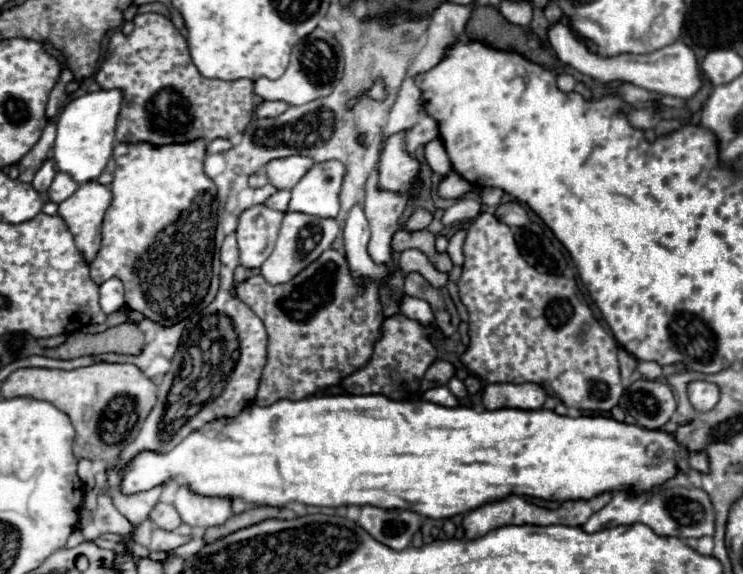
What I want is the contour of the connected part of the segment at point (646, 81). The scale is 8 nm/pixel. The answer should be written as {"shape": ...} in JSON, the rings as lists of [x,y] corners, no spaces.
{"shape":[[[556,22],[548,28],[548,42],[554,54],[564,62],[566,66],[572,66],[574,70],[598,80],[598,82],[630,82],[634,86],[642,86],[646,90],[654,90],[660,94],[676,96],[676,98],[690,98],[700,88],[700,74],[698,74],[698,62],[694,52],[684,42],[674,42],[670,46],[664,46],[652,54],[616,54],[616,56],[600,56],[588,50],[584,40],[580,40],[566,24]]]}

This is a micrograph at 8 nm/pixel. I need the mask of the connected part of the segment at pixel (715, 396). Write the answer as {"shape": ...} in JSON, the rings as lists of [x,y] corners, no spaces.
{"shape":[[[694,380],[688,384],[688,400],[698,412],[712,410],[720,400],[720,390],[716,384]]]}

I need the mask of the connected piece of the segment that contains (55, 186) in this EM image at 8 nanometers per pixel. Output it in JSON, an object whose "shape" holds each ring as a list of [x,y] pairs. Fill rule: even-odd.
{"shape":[[[58,172],[56,178],[54,178],[54,182],[52,182],[52,186],[50,186],[50,190],[48,190],[48,196],[50,196],[52,202],[60,204],[60,202],[66,200],[70,194],[74,194],[74,192],[78,190],[78,186],[80,186],[80,184],[78,184],[70,174]]]}

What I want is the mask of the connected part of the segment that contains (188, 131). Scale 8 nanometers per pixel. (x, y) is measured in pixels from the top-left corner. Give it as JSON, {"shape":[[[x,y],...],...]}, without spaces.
{"shape":[[[138,14],[130,36],[116,32],[108,46],[108,56],[96,72],[96,82],[102,90],[118,88],[124,92],[122,110],[118,114],[116,140],[118,142],[150,142],[154,146],[190,142],[196,138],[232,138],[244,132],[254,114],[254,82],[252,80],[210,80],[204,78],[192,64],[186,38],[162,14]]]}

